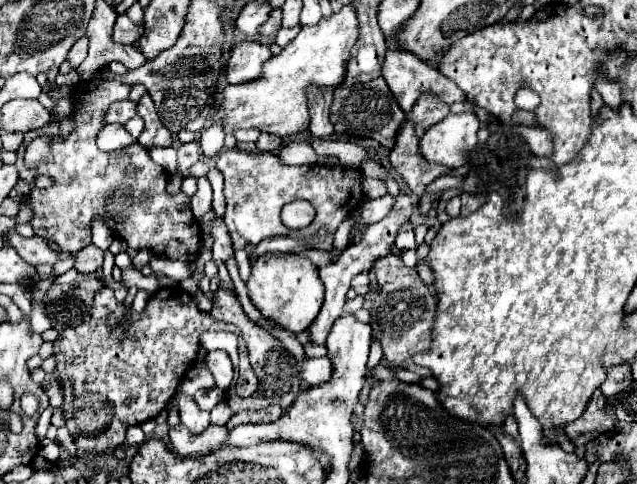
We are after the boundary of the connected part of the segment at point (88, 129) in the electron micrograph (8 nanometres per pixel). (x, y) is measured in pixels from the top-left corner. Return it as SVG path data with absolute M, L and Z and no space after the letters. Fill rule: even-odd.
M93 79L87 83L79 83L75 89L75 111L77 121L75 129L67 139L51 139L51 161L41 163L39 167L27 167L25 165L25 147L37 137L37 135L53 135L53 123L47 127L35 129L25 133L25 141L17 149L17 169L19 177L25 179L31 185L31 207L33 207L33 219L31 225L35 229L35 235L41 235L45 239L53 239L59 249L67 253L77 253L85 245L91 243L91 219L93 215L101 215L105 223L115 231L117 237L121 237L129 247L141 249L149 247L153 253L165 255L169 259L181 259L181 261L195 261L201 241L201 227L195 223L195 217L189 211L189 197L179 195L167 195L167 171L151 161L145 147L139 143L105 153L97 147L97 135L105 127L105 113L107 107L115 101L123 101L129 97L131 87L121 85L117 81L105 81L105 79ZM133 165L137 169L137 177L127 177L125 167ZM35 175L47 175L55 179L55 185L49 189L37 189L35 187ZM139 195L149 195L149 207L143 209L139 205Z

